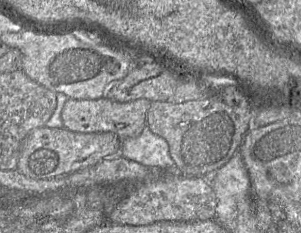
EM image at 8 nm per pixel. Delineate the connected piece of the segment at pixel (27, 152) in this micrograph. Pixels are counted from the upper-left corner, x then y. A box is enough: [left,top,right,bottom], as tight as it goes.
[16,128,121,179]

